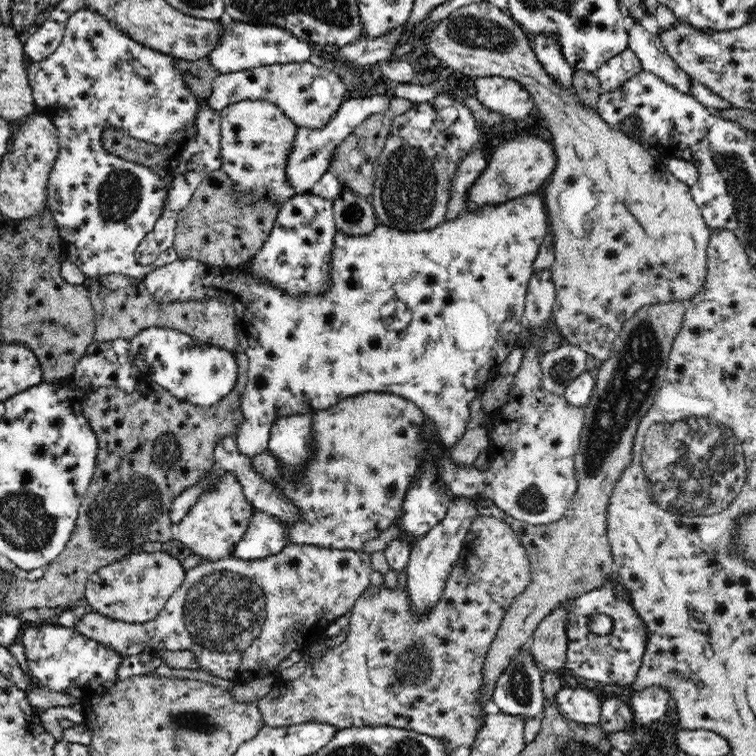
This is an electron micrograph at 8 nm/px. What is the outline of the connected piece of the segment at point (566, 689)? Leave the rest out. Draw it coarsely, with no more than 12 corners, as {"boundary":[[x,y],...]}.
{"boundary":[[564,685],[553,702],[568,720],[596,724],[600,697]]}

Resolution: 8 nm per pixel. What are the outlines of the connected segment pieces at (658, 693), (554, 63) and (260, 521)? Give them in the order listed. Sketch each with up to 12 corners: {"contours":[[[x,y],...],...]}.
{"contours":[[[661,686],[631,693],[633,720],[664,718],[671,694]],[[532,36],[534,53],[562,88],[572,89],[573,69],[559,42]],[[254,511],[232,552],[266,558],[289,546],[282,521]]]}

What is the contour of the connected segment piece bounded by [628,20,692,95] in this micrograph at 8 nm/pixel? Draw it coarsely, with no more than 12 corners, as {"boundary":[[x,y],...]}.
{"boundary":[[635,22],[629,50],[643,70],[692,94],[691,76],[671,60],[661,43]]}

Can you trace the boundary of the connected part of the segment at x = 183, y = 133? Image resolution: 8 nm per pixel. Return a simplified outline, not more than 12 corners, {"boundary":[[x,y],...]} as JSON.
{"boundary":[[188,126],[161,143],[105,128],[108,152],[152,169],[172,190],[180,152],[196,133]]}

